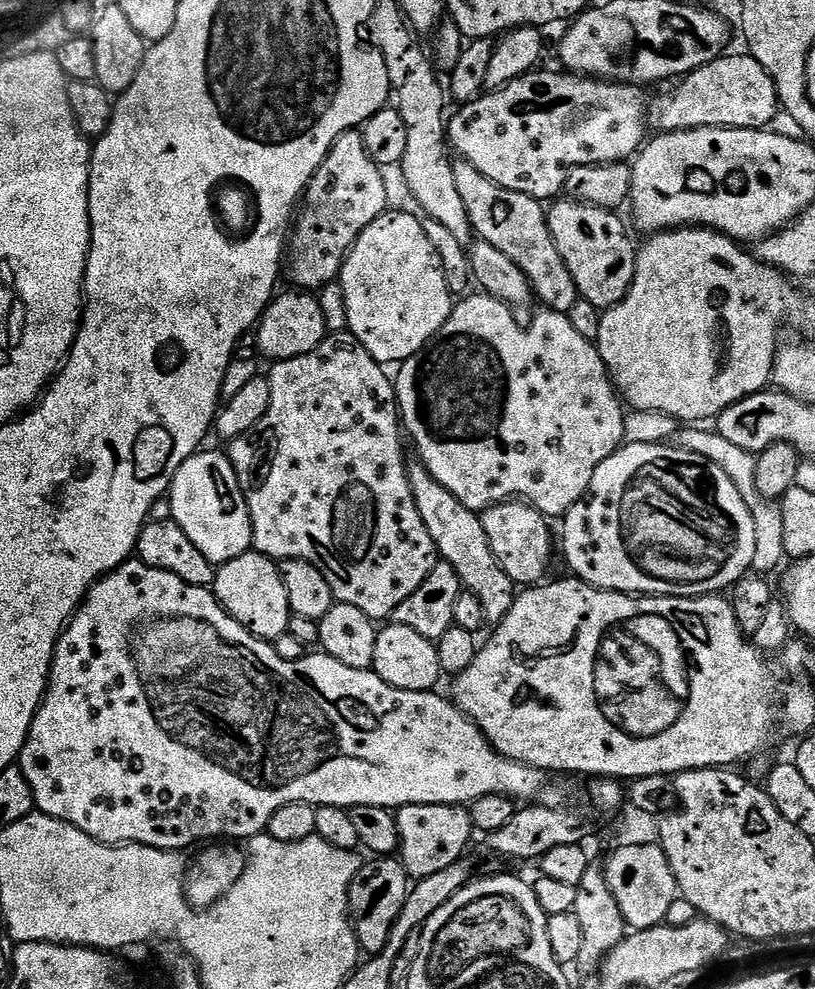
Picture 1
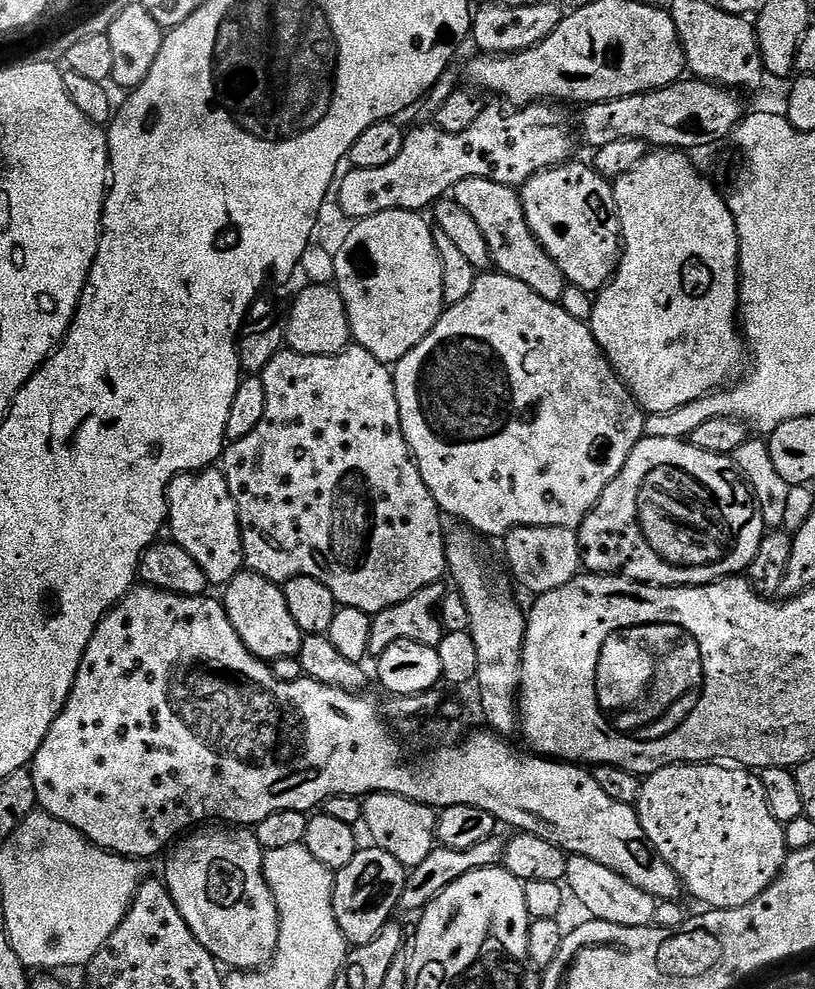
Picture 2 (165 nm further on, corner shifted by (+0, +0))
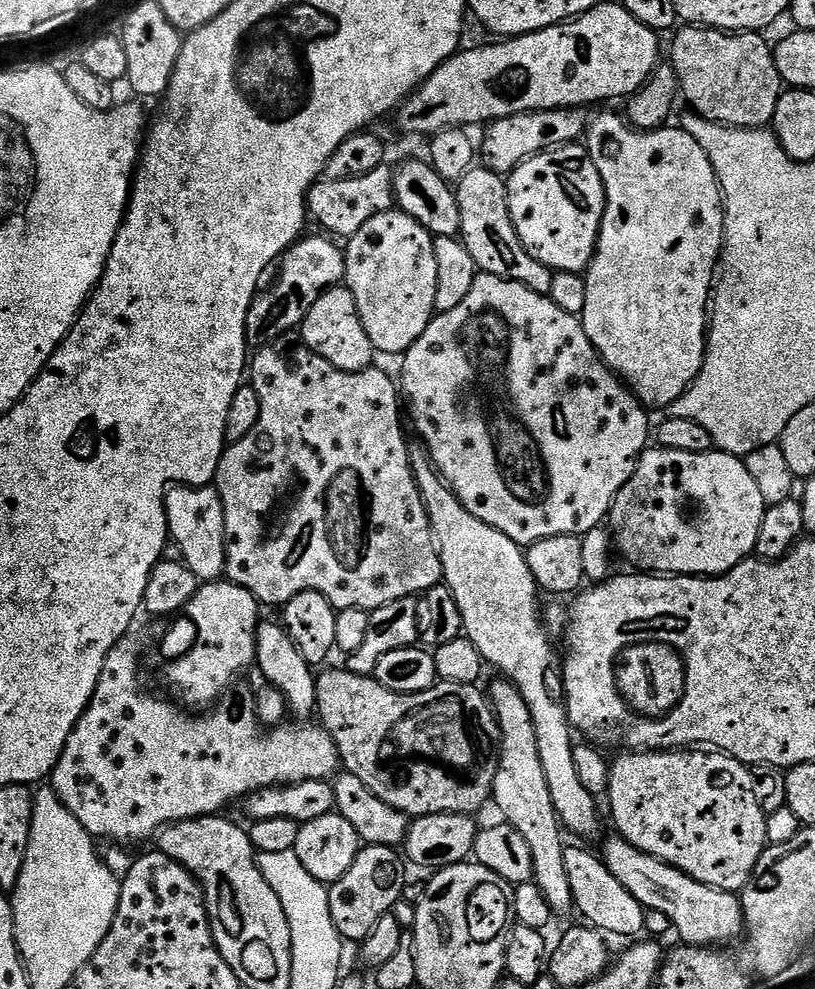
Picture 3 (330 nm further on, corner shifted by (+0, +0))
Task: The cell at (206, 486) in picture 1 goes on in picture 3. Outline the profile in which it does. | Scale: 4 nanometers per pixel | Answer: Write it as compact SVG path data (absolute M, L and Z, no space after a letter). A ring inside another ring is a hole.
M172 486L164 497L168 535L173 545L180 547L179 555L194 575L202 582L216 582L225 575L226 526L222 498L215 487Z

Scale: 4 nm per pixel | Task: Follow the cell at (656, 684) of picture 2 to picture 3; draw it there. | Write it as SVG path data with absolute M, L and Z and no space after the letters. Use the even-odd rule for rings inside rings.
M633 644L621 652L616 663L616 685L634 712L658 718L681 700L685 690L684 659L668 644Z

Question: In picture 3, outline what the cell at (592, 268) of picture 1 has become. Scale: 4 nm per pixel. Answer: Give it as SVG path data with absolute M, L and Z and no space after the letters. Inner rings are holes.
M580 142L565 144L562 148L550 148L528 160L521 160L520 165L512 169L506 183L510 218L514 222L514 230L518 230L518 238L522 238L522 246L526 246L528 253L551 268L553 273L583 273L596 253L600 223L604 217L604 183L587 147Z

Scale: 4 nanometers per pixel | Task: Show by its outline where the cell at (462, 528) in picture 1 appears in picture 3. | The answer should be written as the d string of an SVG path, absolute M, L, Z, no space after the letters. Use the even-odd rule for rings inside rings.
M505 678L498 680L492 692L490 691L492 711L496 713L496 721L500 727L500 761L494 774L492 800L497 810L504 815L501 817L514 830L518 830L522 838L526 838L526 846L530 846L530 856L534 858L532 879L538 890L546 894L546 902L550 902L553 913L571 913L574 905L570 894L570 877L566 875L565 833L554 810L554 798L550 798L550 786L546 786L542 758L538 758L538 738L534 734L530 706L526 706L526 698L522 698L522 694L511 681Z

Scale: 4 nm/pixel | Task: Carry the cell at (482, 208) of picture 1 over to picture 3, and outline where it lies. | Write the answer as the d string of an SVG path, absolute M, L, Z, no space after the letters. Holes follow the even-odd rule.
M474 166L459 180L454 191L458 198L458 210L462 214L459 239L464 241L466 250L474 254L477 269L503 280L513 280L546 296L554 273L534 259L526 246L522 246L522 238L518 238L518 230L514 230L514 222L510 218L505 177L487 166Z

